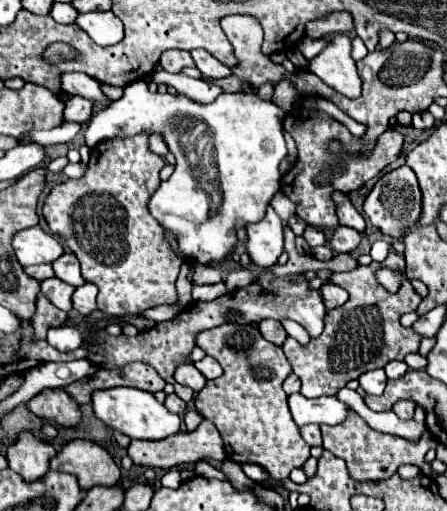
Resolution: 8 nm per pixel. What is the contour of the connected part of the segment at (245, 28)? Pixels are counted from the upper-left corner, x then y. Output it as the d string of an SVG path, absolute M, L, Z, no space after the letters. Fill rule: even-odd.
M225 16L221 20L221 28L225 30L229 42L233 44L235 48L235 56L239 58L239 66L233 68L233 76L229 78L221 78L221 80L209 80L217 86L221 86L225 92L241 92L241 84L243 82L249 82L251 86L259 88L261 84L265 84L267 80L281 80L281 76L285 76L285 68L271 62L267 56L261 54L261 42L263 42L263 28L259 24L257 18L253 16Z

